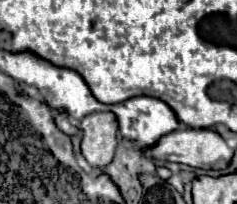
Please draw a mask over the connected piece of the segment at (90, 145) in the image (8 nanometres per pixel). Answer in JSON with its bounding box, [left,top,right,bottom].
[79,113,117,167]

